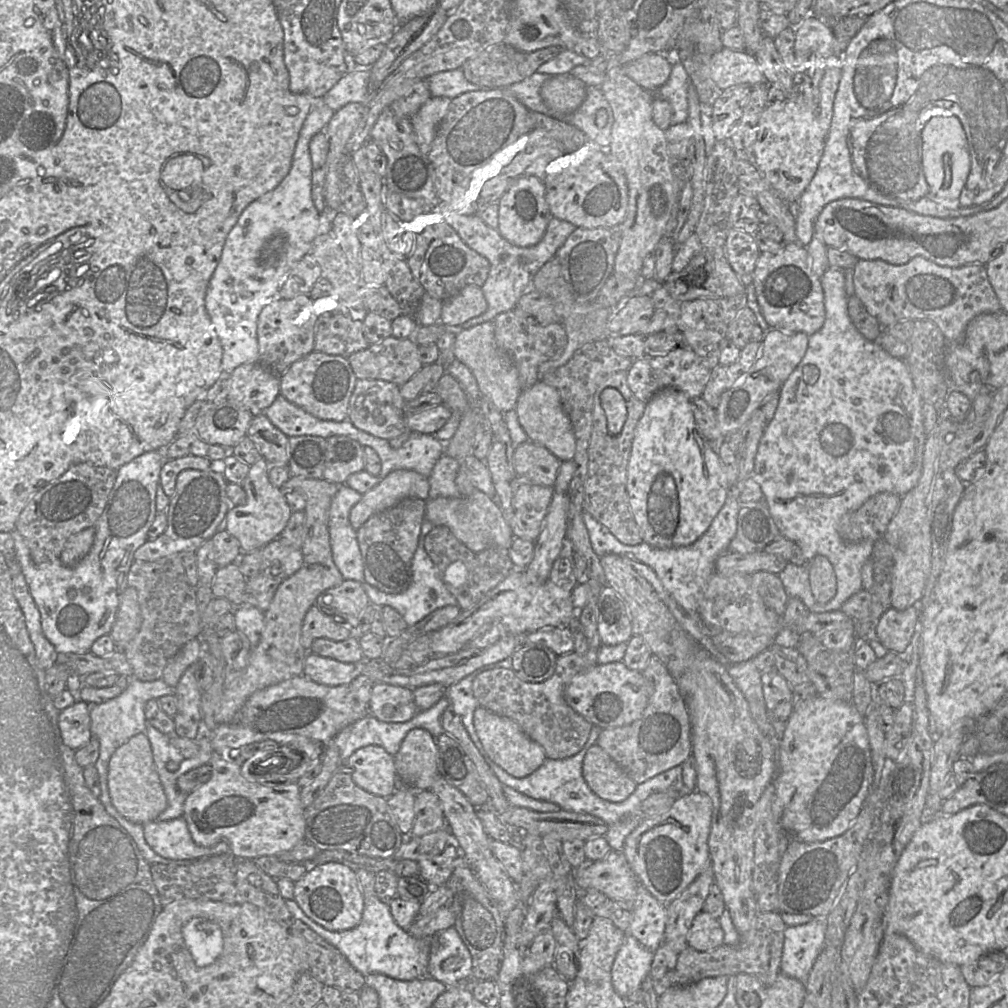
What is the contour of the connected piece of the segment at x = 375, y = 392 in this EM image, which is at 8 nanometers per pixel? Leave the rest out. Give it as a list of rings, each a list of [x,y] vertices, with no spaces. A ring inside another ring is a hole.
[[[358,378],[349,398],[347,419],[356,428],[373,436],[387,440],[397,438],[406,429],[403,403],[396,384],[380,379]]]

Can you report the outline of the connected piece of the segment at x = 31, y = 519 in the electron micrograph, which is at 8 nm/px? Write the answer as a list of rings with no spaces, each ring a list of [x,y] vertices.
[[[89,461],[72,462],[58,478],[42,485],[32,495],[20,511],[14,531],[23,537],[30,551],[39,549],[45,555],[55,555],[58,557],[69,536],[86,527],[95,525],[105,507],[108,494],[111,490],[113,473],[114,469]]]

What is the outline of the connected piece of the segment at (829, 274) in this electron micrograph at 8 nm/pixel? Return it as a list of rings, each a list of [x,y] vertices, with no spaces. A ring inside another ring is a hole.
[[[830,266],[821,276],[821,285],[824,293],[825,322],[822,328],[809,336],[807,351],[787,380],[779,390],[779,402],[777,409],[770,421],[765,426],[764,433],[757,449],[753,479],[760,485],[764,494],[764,501],[781,534],[795,542],[801,549],[806,564],[795,565],[788,563],[782,572],[778,574],[785,591],[790,598],[799,598],[803,601],[809,612],[825,613],[841,610],[843,604],[854,594],[862,589],[870,591],[873,587],[874,574],[871,555],[875,541],[867,540],[858,543],[844,541],[838,533],[838,524],[843,516],[857,510],[872,496],[890,492],[904,496],[917,484],[922,474],[922,461],[927,435],[925,433],[922,403],[923,400],[916,389],[909,368],[904,359],[891,356],[875,341],[866,339],[853,324],[848,314],[848,296],[845,289],[846,273],[839,267]],[[817,555],[825,556],[833,566],[837,579],[837,592],[826,604],[819,604],[813,597],[809,581],[809,565]]]

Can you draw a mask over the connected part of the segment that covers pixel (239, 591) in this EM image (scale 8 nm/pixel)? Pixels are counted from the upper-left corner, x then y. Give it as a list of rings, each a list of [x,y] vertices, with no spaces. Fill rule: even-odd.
[[[237,563],[218,567],[211,584],[214,598],[225,598],[234,606],[240,606],[247,578],[241,573]]]

